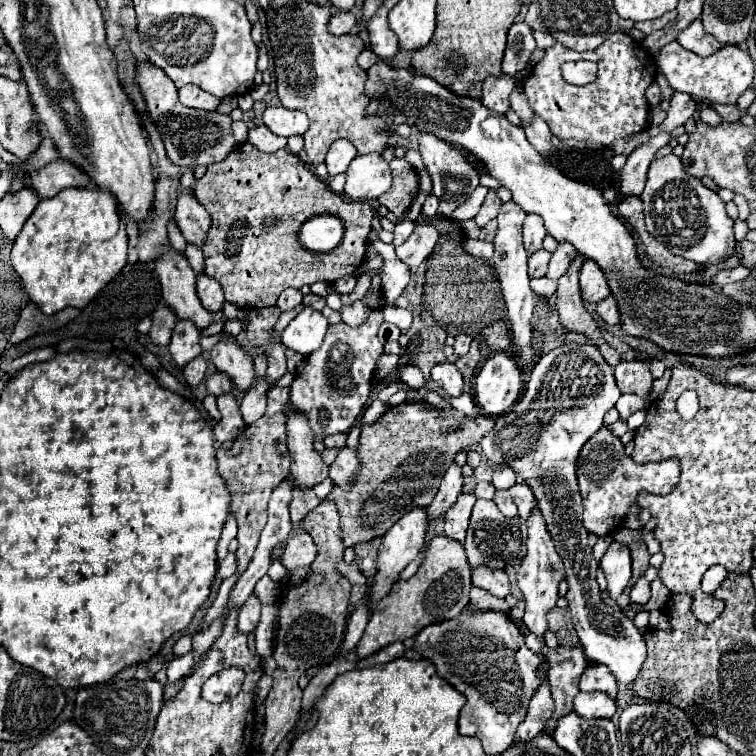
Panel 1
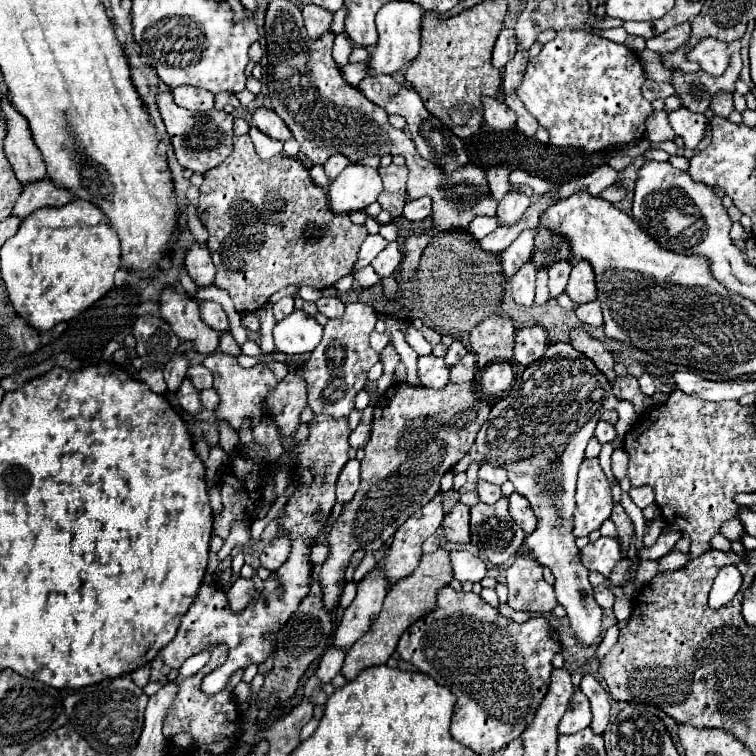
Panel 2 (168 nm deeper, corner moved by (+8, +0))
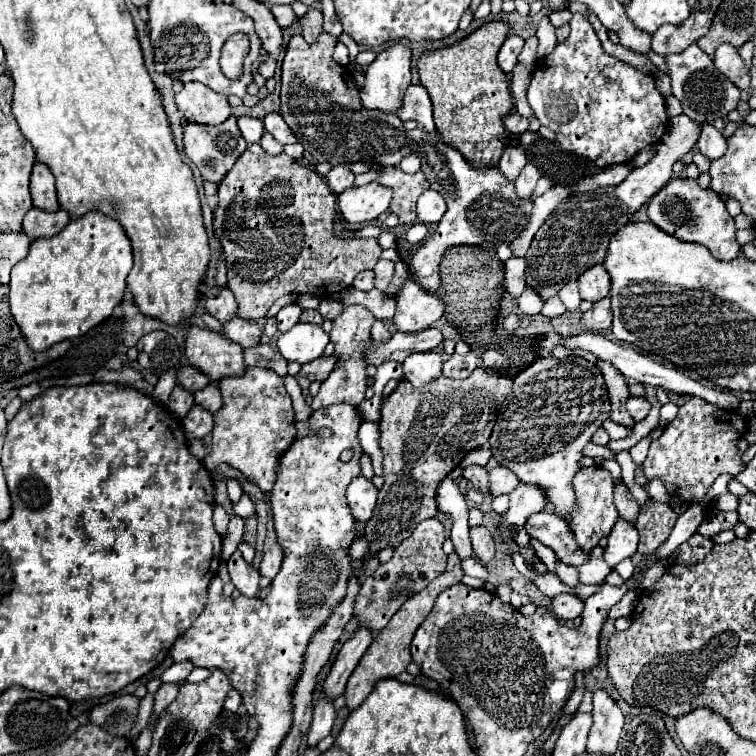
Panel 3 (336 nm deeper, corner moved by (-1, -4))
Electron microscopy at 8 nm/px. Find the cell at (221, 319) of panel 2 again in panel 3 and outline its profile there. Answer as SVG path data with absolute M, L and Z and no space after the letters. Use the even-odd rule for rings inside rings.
M234 316L234 320L228 320L228 324L222 324L222 328L224 328L224 336L240 344L242 348L258 346L262 340L262 328L256 322L242 320L238 316Z

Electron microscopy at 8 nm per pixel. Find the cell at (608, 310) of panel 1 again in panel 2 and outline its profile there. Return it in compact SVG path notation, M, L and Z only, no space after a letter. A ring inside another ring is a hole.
M599 300L581 304L577 308L577 318L587 324L587 326L603 326L603 316L601 316L601 304Z

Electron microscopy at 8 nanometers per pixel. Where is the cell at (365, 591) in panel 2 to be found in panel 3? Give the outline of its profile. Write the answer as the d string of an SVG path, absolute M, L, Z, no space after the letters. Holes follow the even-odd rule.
M360 626L340 648L336 662L324 682L324 694L328 694L332 700L344 692L344 686L354 672L356 664L360 662L362 654L368 650L370 642L374 640L374 632L368 626Z

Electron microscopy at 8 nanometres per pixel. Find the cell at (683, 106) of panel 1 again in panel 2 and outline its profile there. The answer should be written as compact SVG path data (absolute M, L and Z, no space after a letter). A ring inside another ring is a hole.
M687 108L669 112L669 122L675 134L683 138L685 148L697 148L697 144L705 138L705 130L709 124L709 120L703 114L687 112Z

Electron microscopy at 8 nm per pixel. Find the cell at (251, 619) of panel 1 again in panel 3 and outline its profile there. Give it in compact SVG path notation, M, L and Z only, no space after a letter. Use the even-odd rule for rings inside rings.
M236 550L230 560L226 562L228 564L228 572L230 572L230 578L234 582L234 586L242 592L242 596L246 598L256 598L258 596L258 582L260 582L260 574L258 570L248 564L239 550Z

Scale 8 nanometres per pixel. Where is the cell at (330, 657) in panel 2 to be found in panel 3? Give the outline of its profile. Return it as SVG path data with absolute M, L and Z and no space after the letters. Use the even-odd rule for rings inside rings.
M320 694L316 706L314 706L314 714L312 714L312 726L308 732L308 746L316 746L318 740L326 738L332 730L334 724L334 716L336 716L336 708L332 704L332 700L326 694Z

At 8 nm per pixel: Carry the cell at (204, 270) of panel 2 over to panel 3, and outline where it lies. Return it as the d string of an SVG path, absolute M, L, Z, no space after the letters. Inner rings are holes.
M218 286L218 294L206 298L206 310L212 316L216 316L220 322L230 320L236 314L236 300L234 300L234 294L230 292L230 288Z

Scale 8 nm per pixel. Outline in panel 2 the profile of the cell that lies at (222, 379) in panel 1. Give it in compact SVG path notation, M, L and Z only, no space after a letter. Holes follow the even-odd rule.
M189 366L187 378L197 390L205 390L205 388L213 386L213 376L205 366Z

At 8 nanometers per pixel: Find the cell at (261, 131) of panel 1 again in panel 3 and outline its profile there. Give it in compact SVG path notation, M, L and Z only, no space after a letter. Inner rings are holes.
M264 132L262 140L260 140L260 146L262 146L268 154L272 154L272 156L278 156L278 154L282 152L282 144L278 144L268 132Z

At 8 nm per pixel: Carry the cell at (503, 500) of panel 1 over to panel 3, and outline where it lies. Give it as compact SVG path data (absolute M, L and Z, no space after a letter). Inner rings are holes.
M470 466L464 470L464 478L470 480L476 490L480 490L482 494L488 494L488 472L486 472L486 468Z

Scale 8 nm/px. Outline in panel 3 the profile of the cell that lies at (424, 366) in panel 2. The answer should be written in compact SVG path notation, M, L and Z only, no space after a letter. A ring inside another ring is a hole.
M420 352L420 354L408 356L408 360L404 360L402 368L404 368L406 380L410 380L414 386L424 386L424 384L430 384L432 380L440 378L442 364L444 362L442 362L440 354Z

